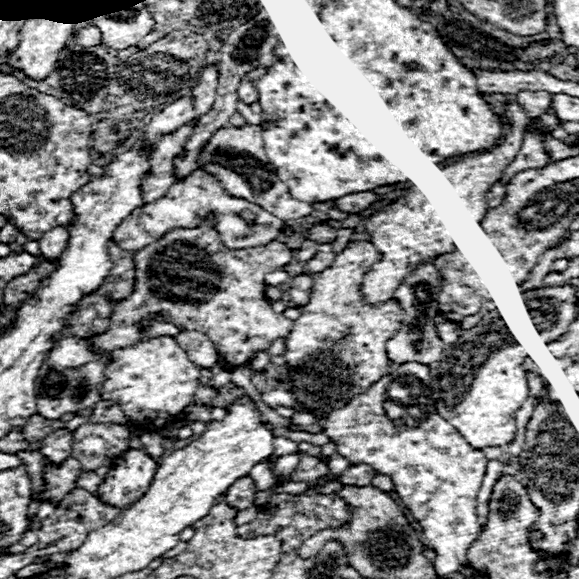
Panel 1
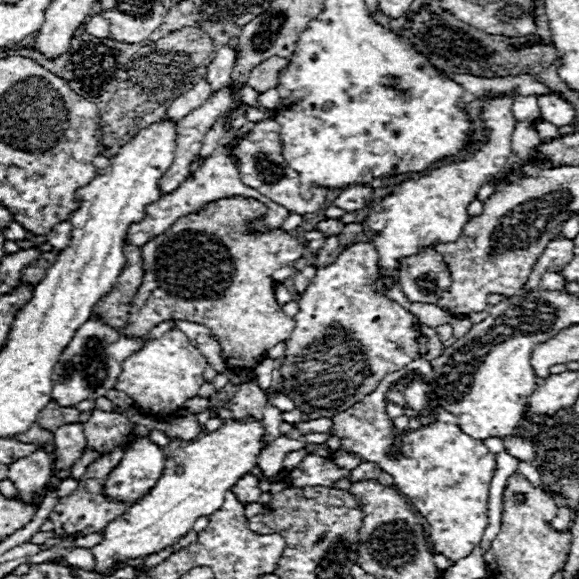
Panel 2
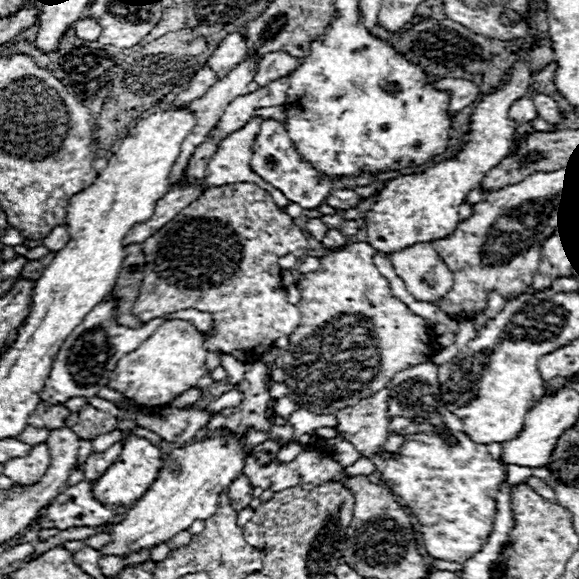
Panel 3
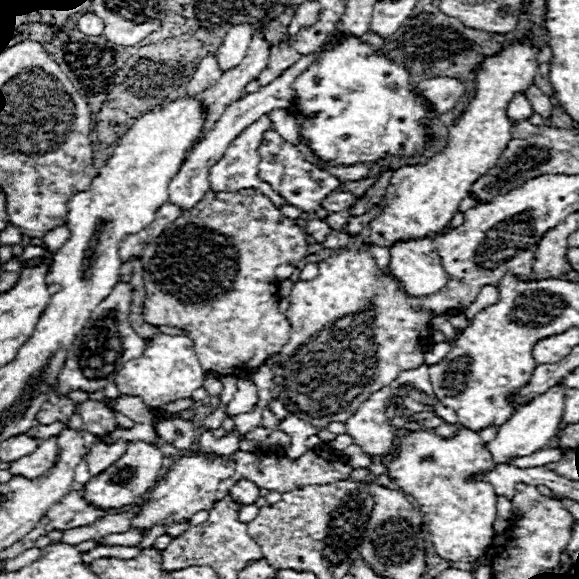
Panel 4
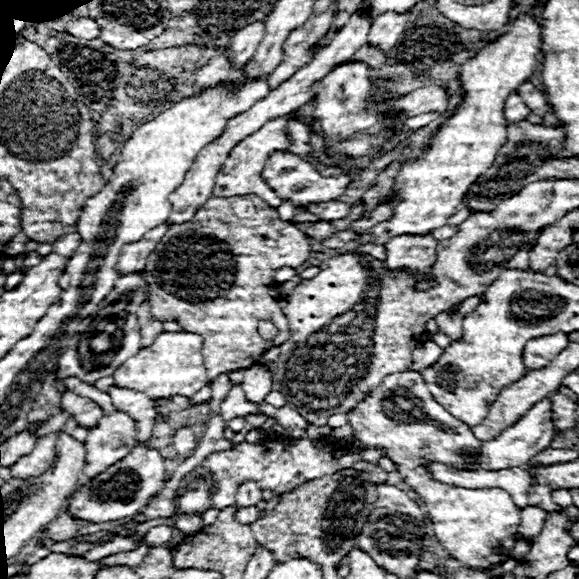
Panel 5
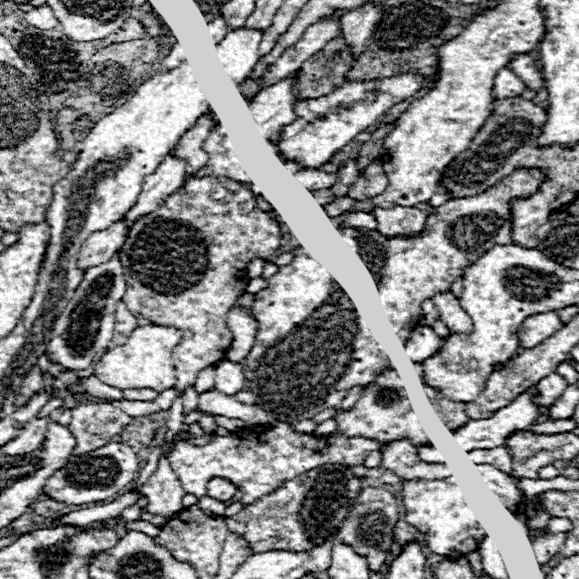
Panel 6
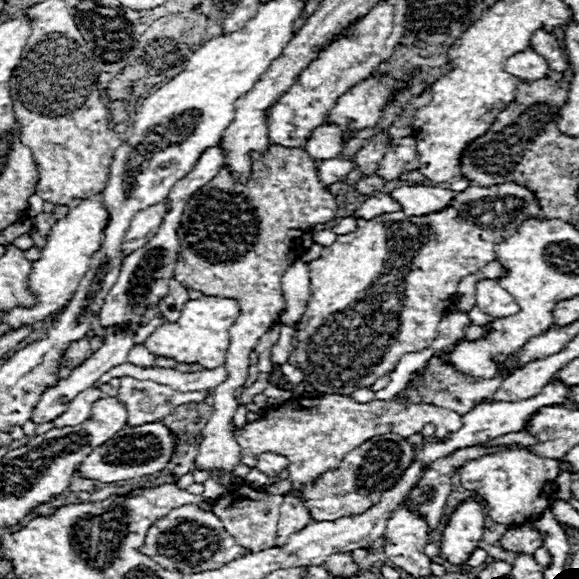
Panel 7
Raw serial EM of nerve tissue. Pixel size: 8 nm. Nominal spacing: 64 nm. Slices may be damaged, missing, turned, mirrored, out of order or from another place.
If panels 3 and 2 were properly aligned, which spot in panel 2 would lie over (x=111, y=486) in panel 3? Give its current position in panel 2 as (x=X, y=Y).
(x=113, y=486)

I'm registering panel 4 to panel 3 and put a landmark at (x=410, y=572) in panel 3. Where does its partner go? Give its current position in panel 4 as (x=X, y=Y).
(x=421, y=572)

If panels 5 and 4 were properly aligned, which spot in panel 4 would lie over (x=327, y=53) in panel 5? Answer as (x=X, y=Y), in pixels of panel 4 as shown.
(x=320, y=47)

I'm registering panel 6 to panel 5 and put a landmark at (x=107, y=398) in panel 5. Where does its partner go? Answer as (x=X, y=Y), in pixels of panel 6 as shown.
(x=89, y=392)

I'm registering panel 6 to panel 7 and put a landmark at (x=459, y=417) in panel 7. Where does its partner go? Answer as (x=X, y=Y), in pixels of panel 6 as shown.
(x=408, y=445)

